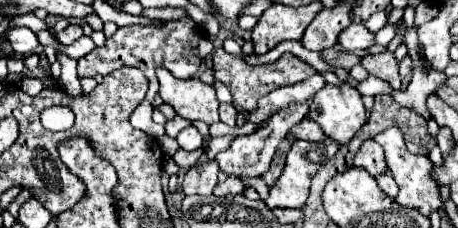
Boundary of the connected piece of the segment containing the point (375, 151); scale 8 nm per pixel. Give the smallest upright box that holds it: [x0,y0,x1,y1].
[352,140,388,176]

